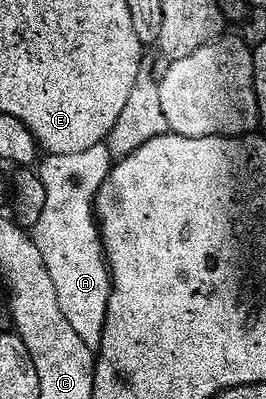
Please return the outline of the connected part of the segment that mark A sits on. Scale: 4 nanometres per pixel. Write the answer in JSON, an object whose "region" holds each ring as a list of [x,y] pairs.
{"region":[[[102,143],[90,146],[90,150],[81,150],[79,154],[48,154],[38,164],[40,177],[46,186],[46,206],[42,209],[42,218],[38,218],[36,223],[34,239],[38,250],[42,250],[42,262],[46,262],[46,270],[50,270],[54,290],[58,290],[58,302],[70,326],[74,326],[74,334],[78,334],[82,342],[86,342],[86,346],[93,350],[99,349],[104,337],[108,307],[112,298],[112,270],[108,266],[108,256],[104,252],[104,239],[100,236],[96,215],[96,196],[112,173],[114,163],[114,157],[108,147],[107,143]]]}

